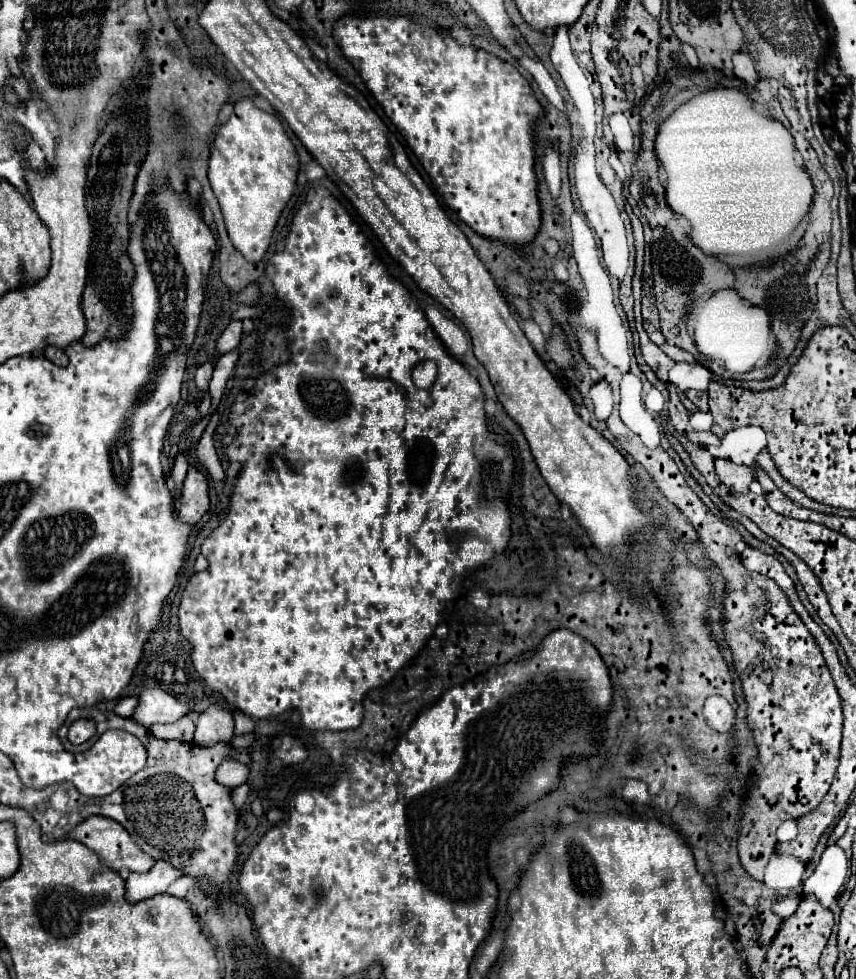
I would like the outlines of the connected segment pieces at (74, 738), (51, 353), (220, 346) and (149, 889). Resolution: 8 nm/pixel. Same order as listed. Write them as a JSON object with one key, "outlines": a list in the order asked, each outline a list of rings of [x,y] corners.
{"outlines":[[[[80,718],[80,720],[76,720],[76,722],[70,726],[70,730],[68,730],[68,740],[70,740],[72,744],[82,744],[82,742],[86,742],[88,738],[92,738],[94,734],[96,734],[96,724],[94,724],[94,720]]],[[[46,348],[46,358],[58,366],[68,366],[68,356],[60,348]]],[[[232,320],[228,324],[228,328],[224,330],[224,334],[220,336],[218,344],[216,344],[216,352],[218,354],[226,354],[230,350],[234,350],[240,342],[240,336],[242,336],[242,322],[240,320]]],[[[156,862],[156,866],[146,874],[130,872],[126,880],[126,900],[142,902],[156,894],[162,894],[180,876],[182,872],[168,862]]]]}

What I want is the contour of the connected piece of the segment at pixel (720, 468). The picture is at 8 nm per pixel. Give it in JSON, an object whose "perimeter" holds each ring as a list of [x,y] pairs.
{"perimeter":[[[716,460],[716,474],[730,492],[748,492],[750,482],[754,480],[752,466],[738,466],[730,460]]]}

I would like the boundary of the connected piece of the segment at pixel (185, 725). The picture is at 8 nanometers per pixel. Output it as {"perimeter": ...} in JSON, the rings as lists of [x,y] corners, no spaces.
{"perimeter":[[[182,716],[174,724],[154,724],[150,726],[150,734],[160,740],[180,740],[180,742],[192,742],[194,736],[194,722],[190,716]]]}

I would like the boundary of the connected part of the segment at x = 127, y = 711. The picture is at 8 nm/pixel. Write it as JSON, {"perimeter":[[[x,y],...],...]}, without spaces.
{"perimeter":[[[130,696],[130,698],[122,698],[118,704],[116,704],[116,708],[114,708],[114,712],[118,714],[118,716],[124,716],[124,718],[132,718],[132,714],[134,714],[134,708],[138,706],[138,698],[136,696]]]}

